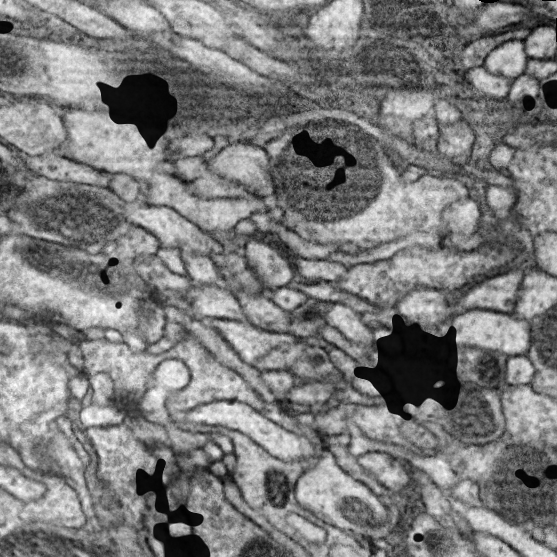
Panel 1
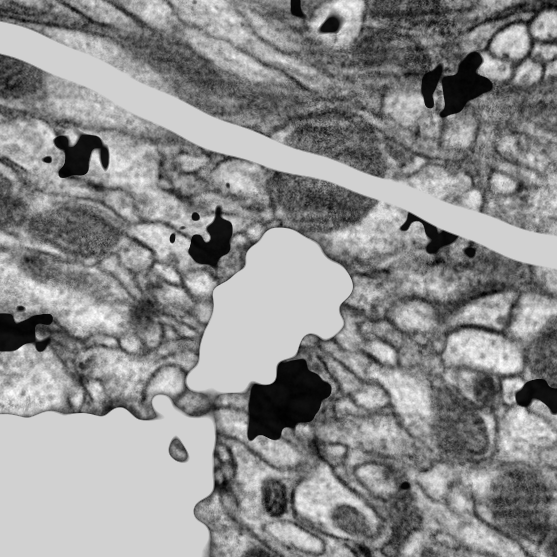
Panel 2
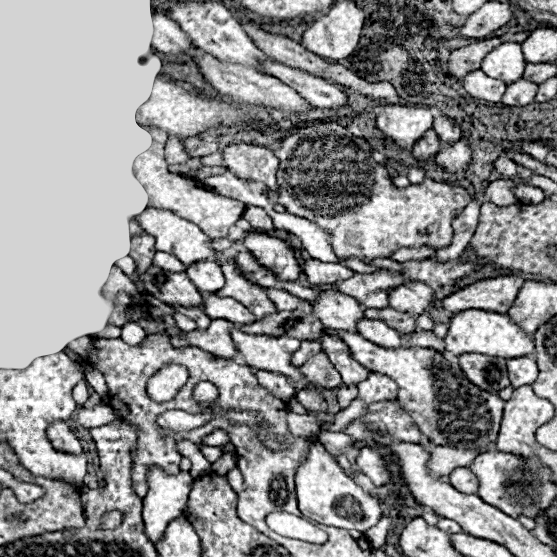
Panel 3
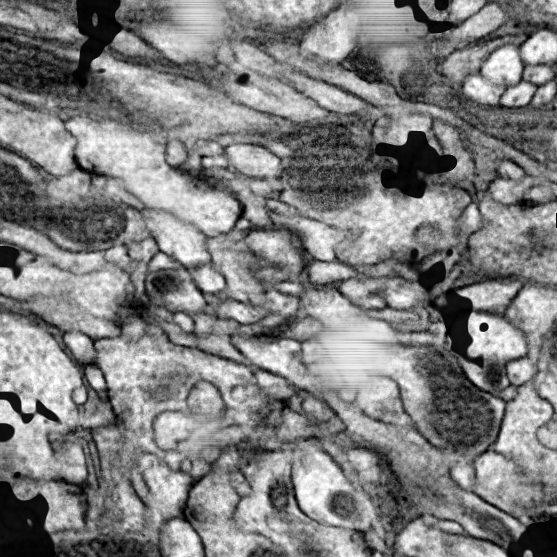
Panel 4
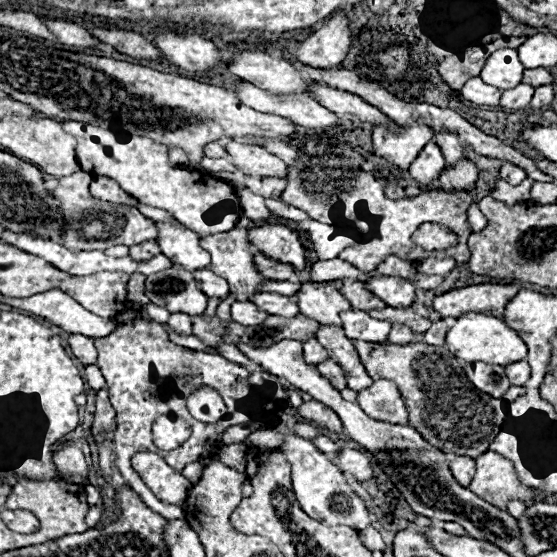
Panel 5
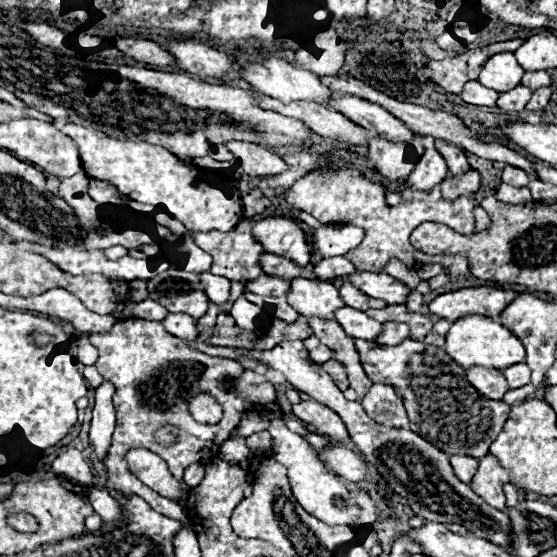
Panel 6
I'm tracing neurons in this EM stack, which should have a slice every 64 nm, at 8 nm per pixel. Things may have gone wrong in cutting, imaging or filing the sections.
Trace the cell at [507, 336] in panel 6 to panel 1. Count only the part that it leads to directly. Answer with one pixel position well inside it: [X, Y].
[486, 329]

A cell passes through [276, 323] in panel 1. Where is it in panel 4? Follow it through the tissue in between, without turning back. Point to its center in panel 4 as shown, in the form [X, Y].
[241, 286]

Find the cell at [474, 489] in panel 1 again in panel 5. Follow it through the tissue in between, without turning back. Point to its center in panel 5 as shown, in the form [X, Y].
[463, 468]

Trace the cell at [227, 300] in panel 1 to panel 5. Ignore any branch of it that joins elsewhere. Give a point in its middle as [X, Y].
[245, 313]

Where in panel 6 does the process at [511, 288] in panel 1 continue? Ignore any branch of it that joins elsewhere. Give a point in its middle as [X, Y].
[473, 301]

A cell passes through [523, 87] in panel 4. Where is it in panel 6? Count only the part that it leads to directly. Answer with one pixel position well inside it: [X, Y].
[513, 101]

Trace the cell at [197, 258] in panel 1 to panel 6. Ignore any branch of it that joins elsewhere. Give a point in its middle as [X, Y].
[218, 288]

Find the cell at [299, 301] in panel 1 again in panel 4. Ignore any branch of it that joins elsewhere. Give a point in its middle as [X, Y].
[275, 301]

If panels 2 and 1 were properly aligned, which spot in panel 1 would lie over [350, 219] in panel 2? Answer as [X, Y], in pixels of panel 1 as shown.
[353, 209]

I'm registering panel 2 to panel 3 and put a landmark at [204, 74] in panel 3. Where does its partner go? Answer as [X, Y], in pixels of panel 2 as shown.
[208, 62]

